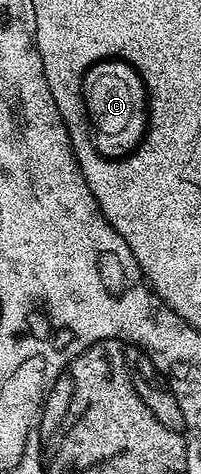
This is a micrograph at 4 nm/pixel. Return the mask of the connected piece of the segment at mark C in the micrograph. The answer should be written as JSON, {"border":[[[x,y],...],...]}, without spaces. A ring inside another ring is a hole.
{"border":[[[111,59],[99,65],[97,60],[88,62],[85,70],[80,73],[79,99],[77,111],[83,111],[85,119],[95,119],[95,123],[87,123],[81,130],[83,135],[99,135],[99,139],[87,143],[87,148],[92,150],[93,158],[113,157],[119,159],[123,155],[133,153],[143,135],[147,135],[149,127],[143,117],[143,103],[151,99],[149,85],[145,75],[139,73],[139,67],[132,59]]]}

